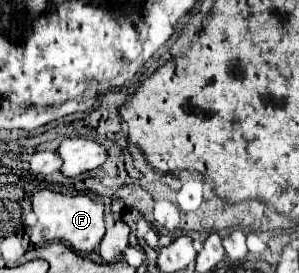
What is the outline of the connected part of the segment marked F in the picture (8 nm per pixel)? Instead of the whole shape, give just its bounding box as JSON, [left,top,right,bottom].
[30,191,104,251]

